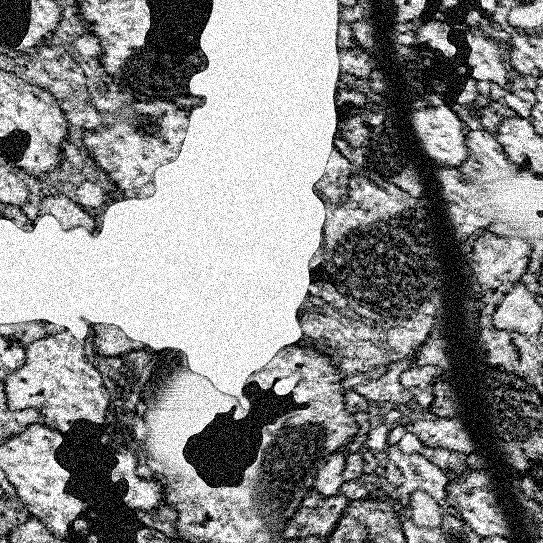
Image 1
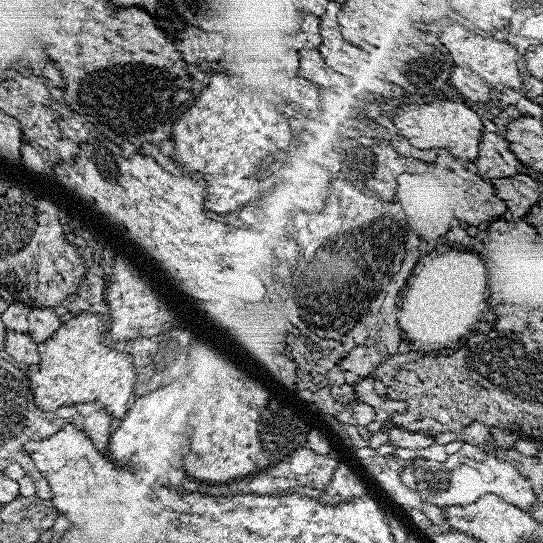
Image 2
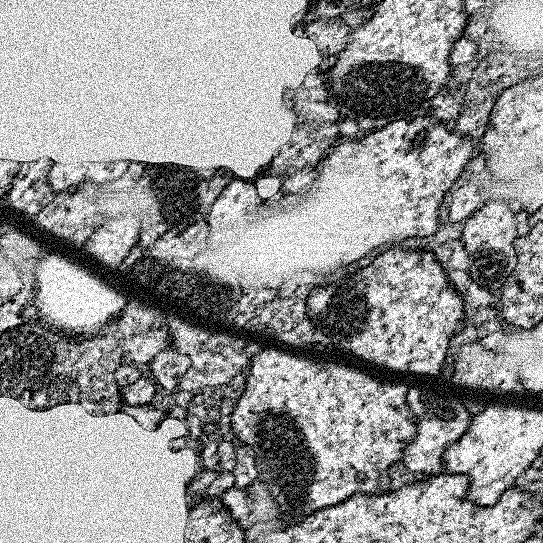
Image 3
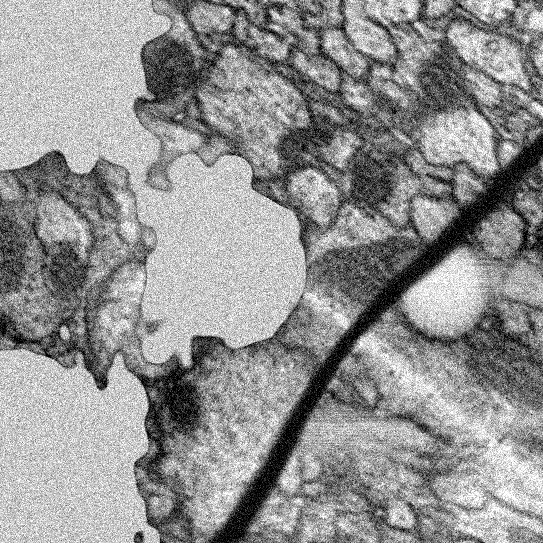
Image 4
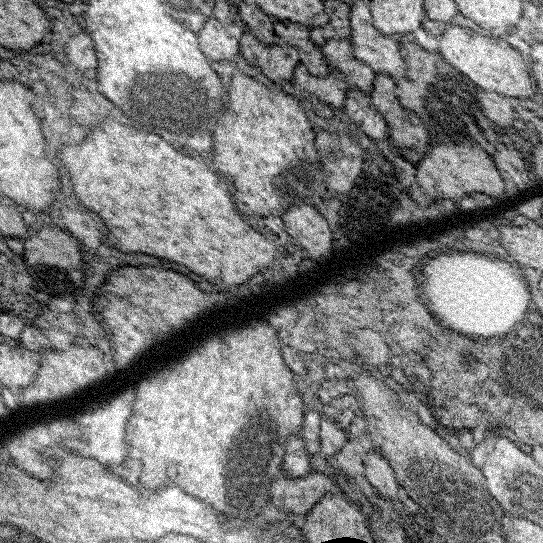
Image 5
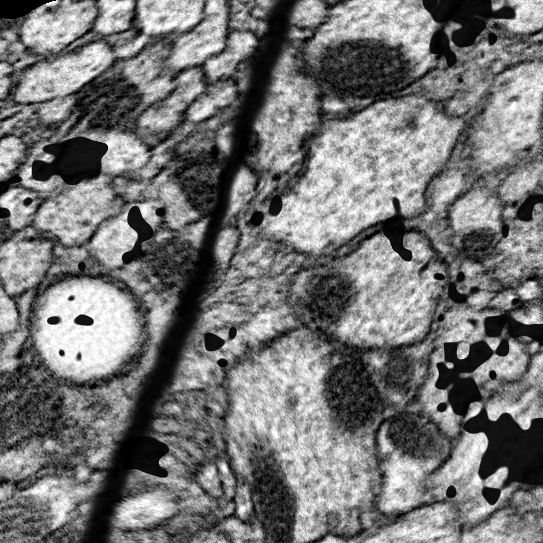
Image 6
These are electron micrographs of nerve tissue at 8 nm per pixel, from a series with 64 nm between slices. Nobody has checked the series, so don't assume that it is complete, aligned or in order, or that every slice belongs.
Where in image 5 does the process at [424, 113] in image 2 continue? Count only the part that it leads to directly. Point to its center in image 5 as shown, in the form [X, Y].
[448, 173]

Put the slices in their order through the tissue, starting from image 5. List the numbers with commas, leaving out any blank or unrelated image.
5, 6, 3, 1, 4, 2

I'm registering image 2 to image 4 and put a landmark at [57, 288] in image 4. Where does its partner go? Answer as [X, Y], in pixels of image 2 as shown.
[70, 243]

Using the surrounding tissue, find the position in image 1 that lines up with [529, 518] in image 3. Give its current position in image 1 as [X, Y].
[12, 542]

